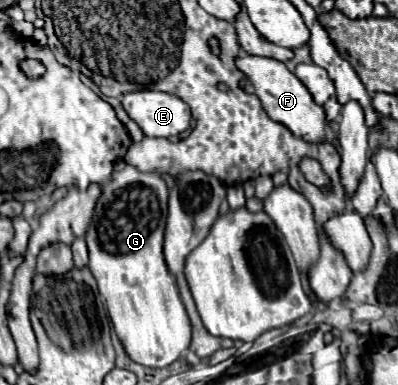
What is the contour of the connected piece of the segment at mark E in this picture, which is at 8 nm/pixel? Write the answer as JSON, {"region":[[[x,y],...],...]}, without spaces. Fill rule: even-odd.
{"region":[[[139,90],[123,96],[125,112],[139,124],[145,136],[175,138],[191,124],[191,108],[175,94]]]}

